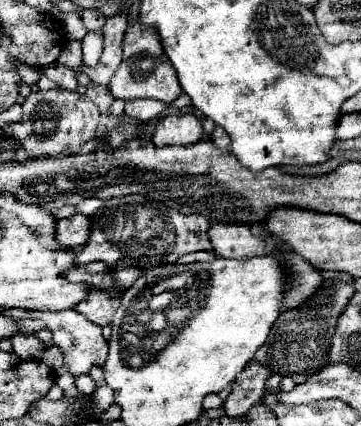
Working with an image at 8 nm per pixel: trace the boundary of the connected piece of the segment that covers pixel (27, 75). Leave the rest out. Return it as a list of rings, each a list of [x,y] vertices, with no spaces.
[[[23,65],[23,67],[19,69],[19,73],[21,73],[23,81],[25,81],[29,87],[37,85],[39,79],[43,77],[43,69],[35,69],[35,67],[29,67],[29,65]]]

